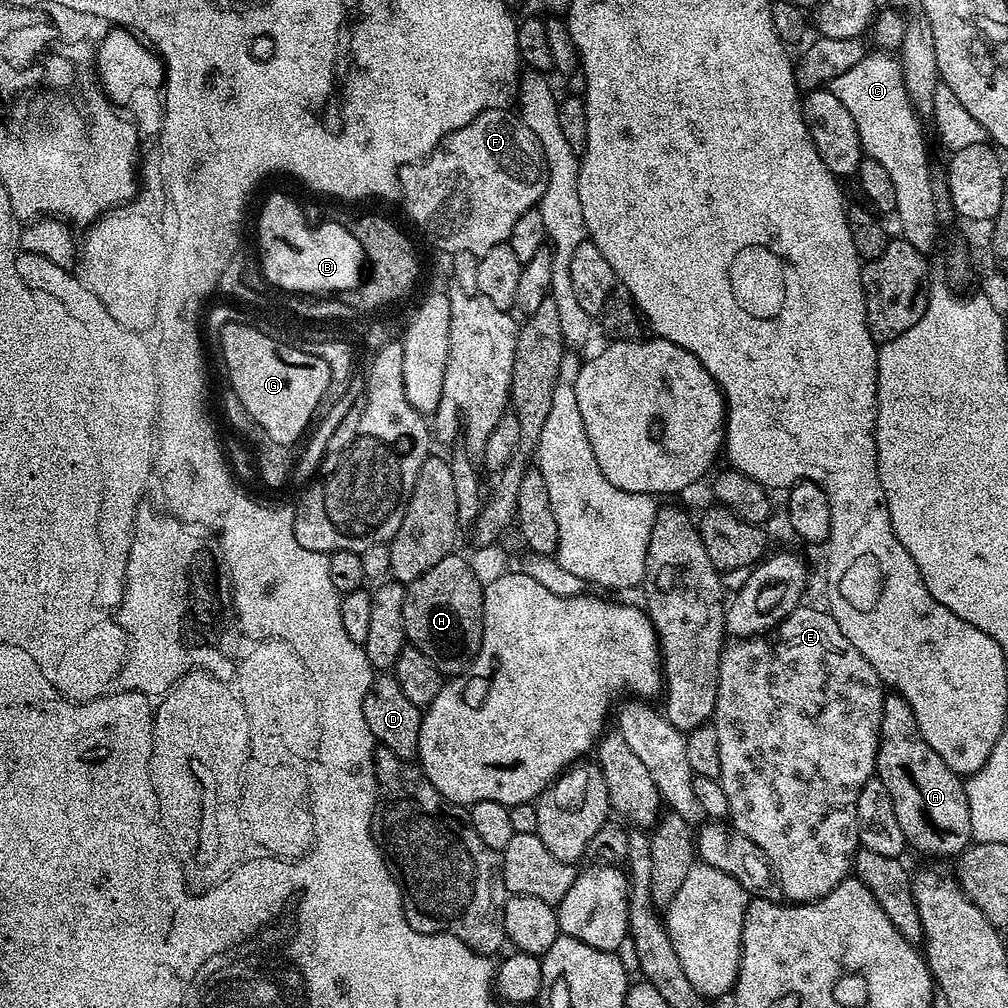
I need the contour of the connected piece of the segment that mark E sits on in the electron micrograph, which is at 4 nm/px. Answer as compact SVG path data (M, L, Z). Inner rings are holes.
M801 606L794 609L775 629L771 638L740 638L729 643L720 656L720 677L718 678L718 698L714 723L718 730L718 754L722 754L722 770L719 782L726 790L728 815L731 827L743 834L760 848L763 857L771 865L774 879L780 885L783 899L797 904L807 904L821 900L830 890L834 890L843 880L849 879L854 868L856 853L861 847L858 826L856 825L856 803L858 794L866 782L873 779L876 771L876 755L882 726L882 706L886 695L885 685L881 684L874 666L850 646L846 634L838 622L827 611Z

